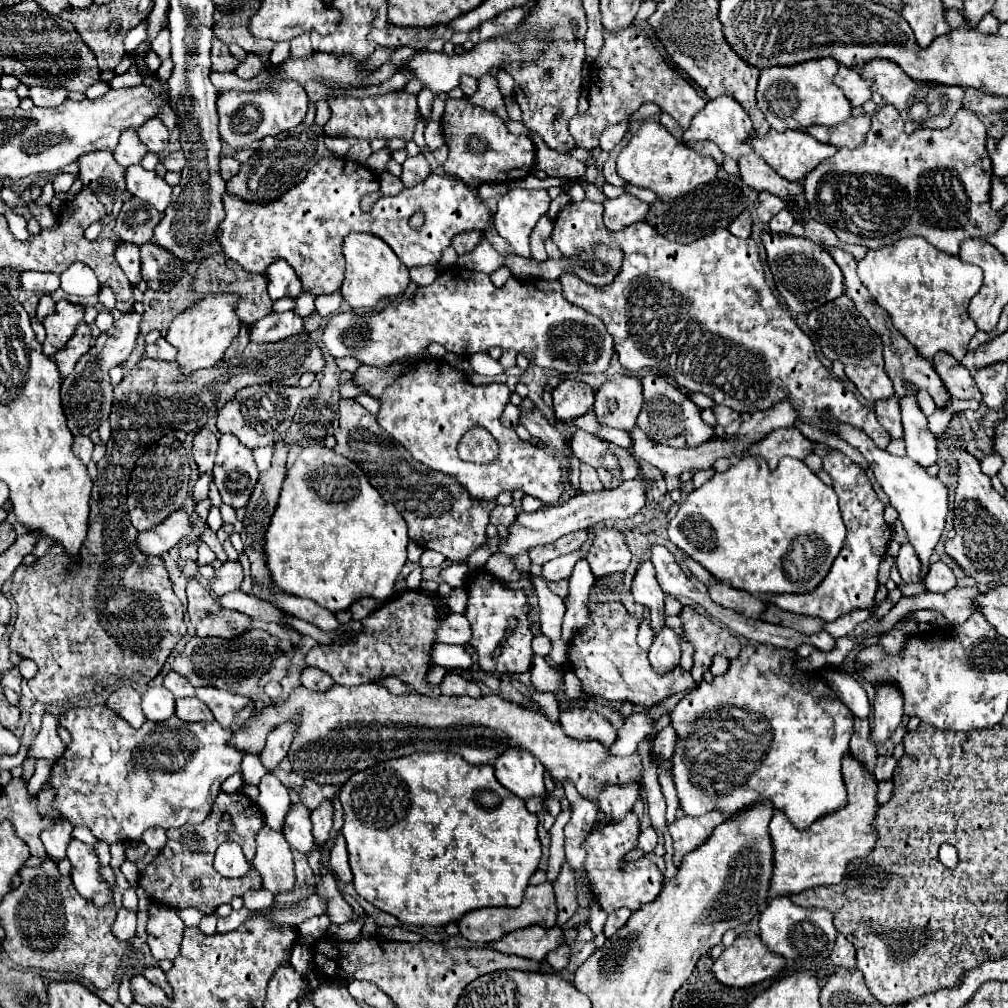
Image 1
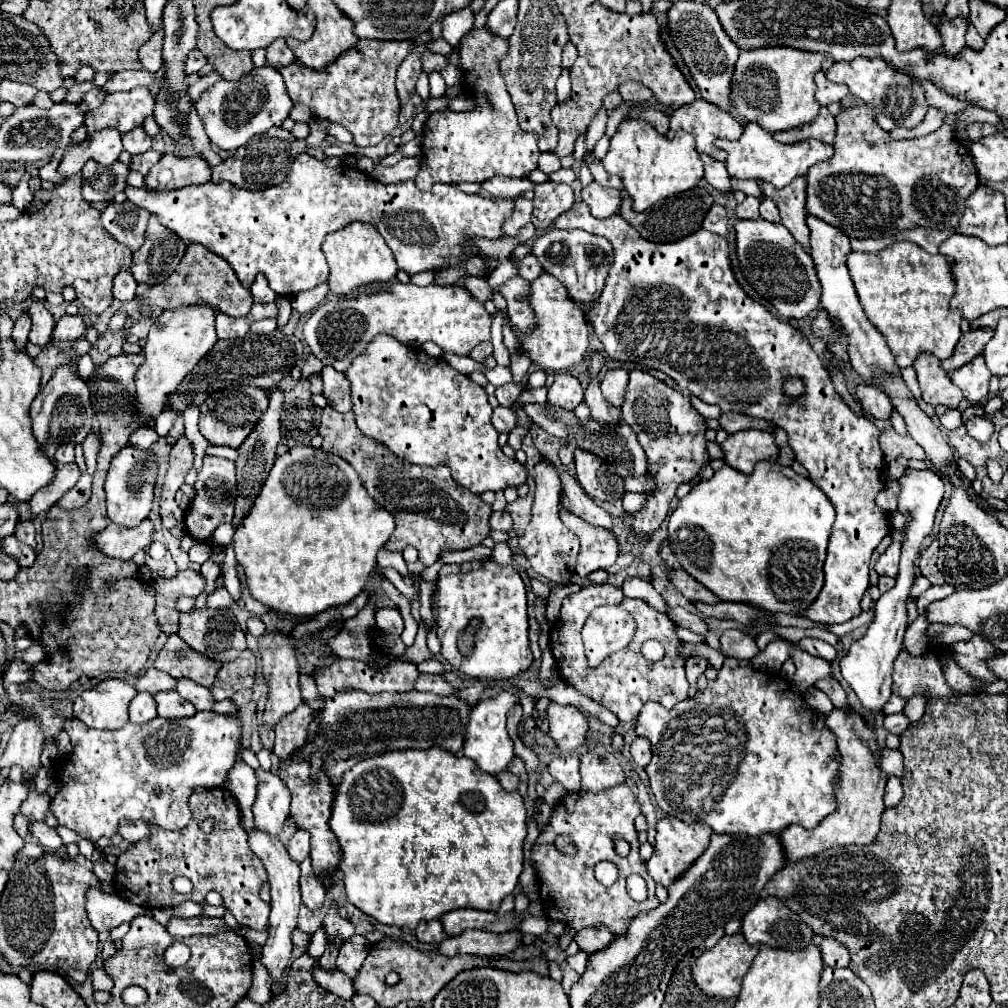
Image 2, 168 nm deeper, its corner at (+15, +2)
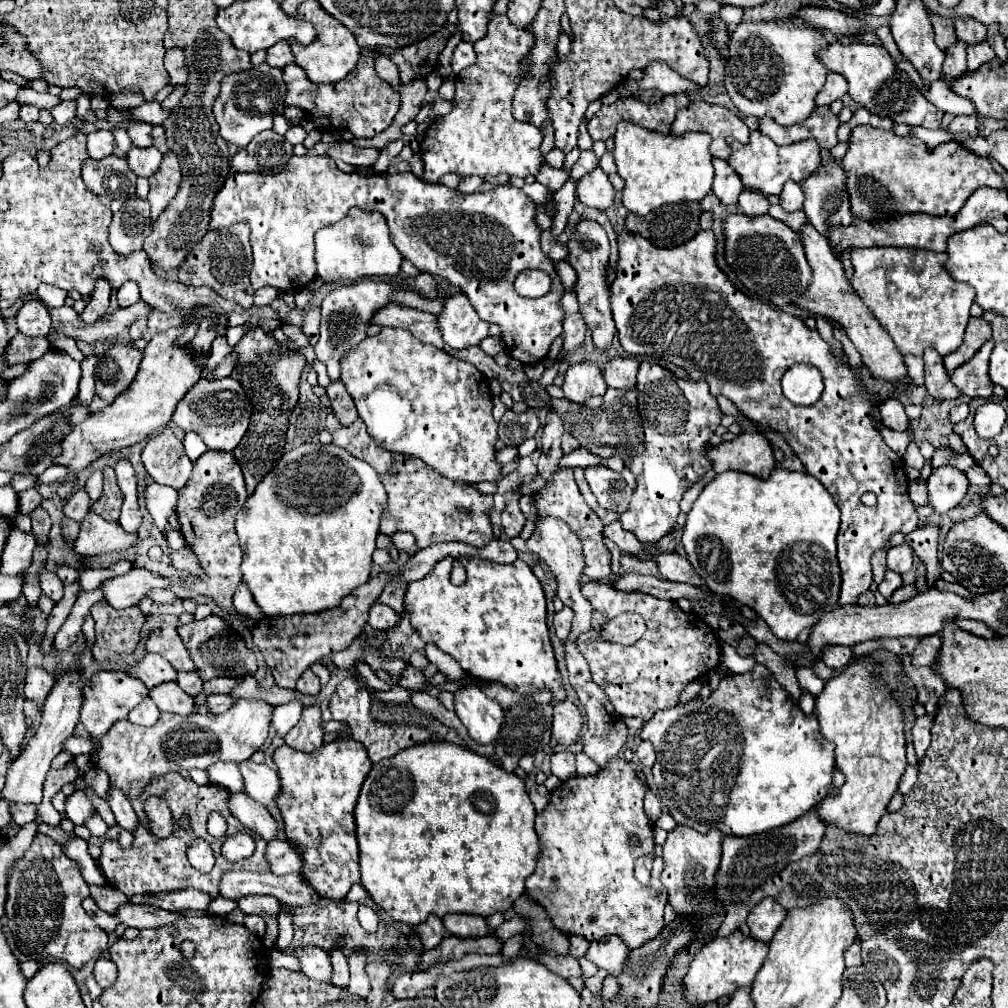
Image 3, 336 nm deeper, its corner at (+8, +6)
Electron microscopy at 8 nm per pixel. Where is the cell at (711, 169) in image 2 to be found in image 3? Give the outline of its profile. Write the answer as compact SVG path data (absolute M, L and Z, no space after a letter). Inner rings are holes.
M713 160L715 166L715 182L713 182L713 194L725 204L737 204L737 198L743 190L741 178L737 176L737 172L727 164L727 160Z

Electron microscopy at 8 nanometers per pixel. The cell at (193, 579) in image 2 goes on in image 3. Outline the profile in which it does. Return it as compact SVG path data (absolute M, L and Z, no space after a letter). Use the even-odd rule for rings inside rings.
M131 570L129 574L117 576L113 580L105 580L101 584L103 590L103 598L109 606L113 606L115 610L123 610L129 606L135 606L141 598L147 596L149 590L153 588L167 588L169 580L163 576L157 576L149 570Z

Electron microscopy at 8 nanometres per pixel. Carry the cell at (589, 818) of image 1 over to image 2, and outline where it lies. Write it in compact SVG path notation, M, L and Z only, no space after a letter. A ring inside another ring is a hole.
M562 756L554 758L548 766L550 774L561 782L566 790L570 792L579 792L581 787L580 759L578 756Z

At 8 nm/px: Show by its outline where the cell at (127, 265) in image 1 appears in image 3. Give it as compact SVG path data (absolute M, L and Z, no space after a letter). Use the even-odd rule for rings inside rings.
M127 282L117 292L117 304L119 308L127 308L139 300L139 286L135 282Z

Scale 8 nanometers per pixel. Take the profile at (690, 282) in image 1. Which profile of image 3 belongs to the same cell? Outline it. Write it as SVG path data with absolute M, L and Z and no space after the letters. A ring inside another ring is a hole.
M711 230L699 232L693 240L689 240L689 244L681 244L679 248L657 248L641 236L629 232L617 236L617 242L619 260L617 278L611 286L611 308L623 350L631 356L661 356L669 360L685 368L693 380L705 378L713 396L723 394L725 398L729 398L737 406L737 410L757 426L767 426L781 434L787 432L783 438L793 448L795 456L803 462L805 470L827 488L827 492L841 508L837 558L843 584L839 604L855 604L857 596L861 592L867 592L873 582L869 562L871 554L877 548L883 548L885 540L889 540L893 532L909 534L919 526L919 516L907 496L909 480L903 472L905 464L893 450L889 450L883 436L875 430L871 422L871 410L875 402L897 398L899 390L911 390L915 382L911 378L897 380L897 384L881 378L877 380L863 364L853 370L849 358L837 358L829 344L819 336L819 332L807 328L803 320L785 312L777 312L759 300L747 298L717 268L715 236ZM797 362L815 366L823 376L825 390L813 406L797 406L789 402L781 392L781 376ZM865 492L877 494L877 506L865 506L861 502L861 496Z

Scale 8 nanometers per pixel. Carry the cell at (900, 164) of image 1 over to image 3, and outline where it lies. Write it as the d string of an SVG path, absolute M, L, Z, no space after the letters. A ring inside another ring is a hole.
M855 126L851 134L851 144L841 164L847 170L851 210L865 220L911 212L953 216L977 188L1005 188L1003 178L993 170L989 158L977 156L961 144L951 142L929 150L921 140L901 138L891 130L873 126Z

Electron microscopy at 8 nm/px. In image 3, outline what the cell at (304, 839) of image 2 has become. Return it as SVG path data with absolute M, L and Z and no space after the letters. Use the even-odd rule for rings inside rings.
M285 838L271 840L265 848L265 858L267 858L269 870L275 876L285 876L285 874L291 874L291 872L299 872L301 862L303 862L303 858L297 856L295 846L291 846L289 840L285 840Z

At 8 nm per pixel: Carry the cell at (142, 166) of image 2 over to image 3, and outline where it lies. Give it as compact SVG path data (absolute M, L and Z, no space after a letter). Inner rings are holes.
M131 146L131 150L127 152L127 162L129 162L131 172L135 172L137 176L149 178L149 176L155 174L155 170L159 168L161 156L163 156L163 154L161 154L155 146L149 146L149 148Z

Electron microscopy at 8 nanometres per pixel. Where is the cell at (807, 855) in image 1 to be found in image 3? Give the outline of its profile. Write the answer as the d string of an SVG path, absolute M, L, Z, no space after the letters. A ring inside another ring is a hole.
M857 658L839 676L831 678L815 700L821 732L837 746L835 764L845 774L839 796L823 798L817 812L827 826L835 824L847 828L847 832L865 836L875 834L877 822L885 814L887 802L897 792L897 784L907 768L903 732L905 712L885 688L885 680L877 678L881 674L877 666L879 662L873 658Z

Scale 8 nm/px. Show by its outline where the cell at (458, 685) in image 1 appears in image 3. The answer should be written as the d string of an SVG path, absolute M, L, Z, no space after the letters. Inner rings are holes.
M407 666L399 678L399 686L401 688L409 688L409 690L423 690L423 686L427 684L427 680L423 678L421 670L413 668L413 666Z

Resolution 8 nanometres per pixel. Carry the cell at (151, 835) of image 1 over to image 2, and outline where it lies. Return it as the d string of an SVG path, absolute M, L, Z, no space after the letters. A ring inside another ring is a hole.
M136 820L136 822L124 822L120 824L120 836L128 842L138 842L138 840L144 840L150 836L150 830L148 830L148 824L144 824L142 820Z

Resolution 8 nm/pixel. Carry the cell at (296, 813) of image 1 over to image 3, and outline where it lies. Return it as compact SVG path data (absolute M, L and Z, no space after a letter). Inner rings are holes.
M253 760L239 762L239 772L243 776L245 792L263 806L275 804L275 796L279 794L279 776L267 764L257 764Z

